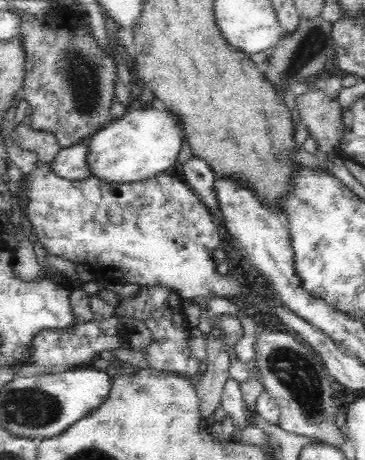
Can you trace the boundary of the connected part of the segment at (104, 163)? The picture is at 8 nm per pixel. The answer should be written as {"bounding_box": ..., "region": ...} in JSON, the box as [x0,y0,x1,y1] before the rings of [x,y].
{"bounding_box":[88,103,185,183],"region":[[[146,103],[142,107],[133,104],[121,118],[111,121],[88,140],[91,148],[88,162],[92,165],[93,177],[110,183],[132,183],[163,174],[168,167],[177,163],[182,141],[185,140],[183,121],[180,119],[176,112],[168,111],[157,103]]]}

